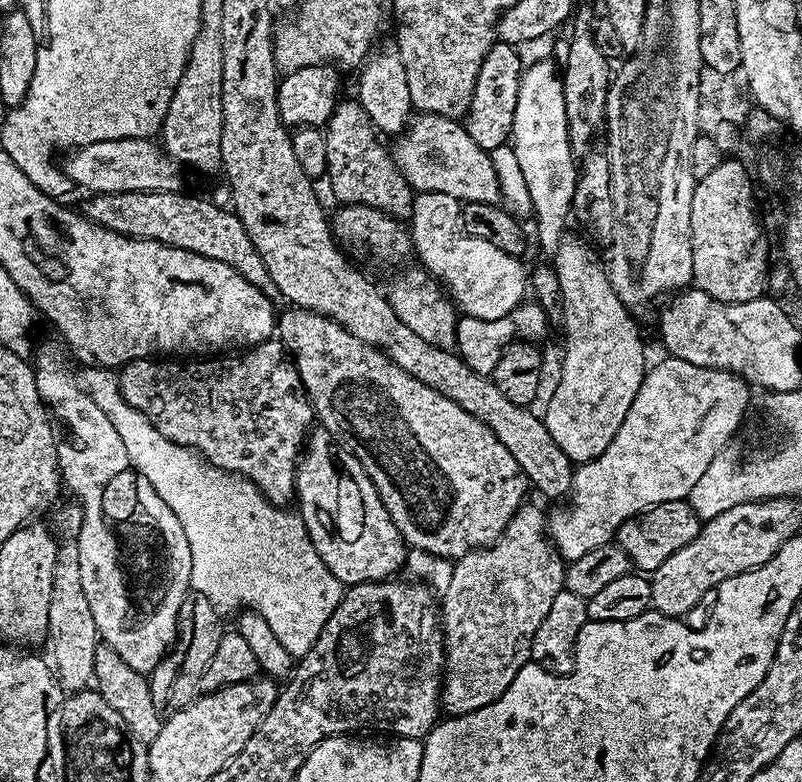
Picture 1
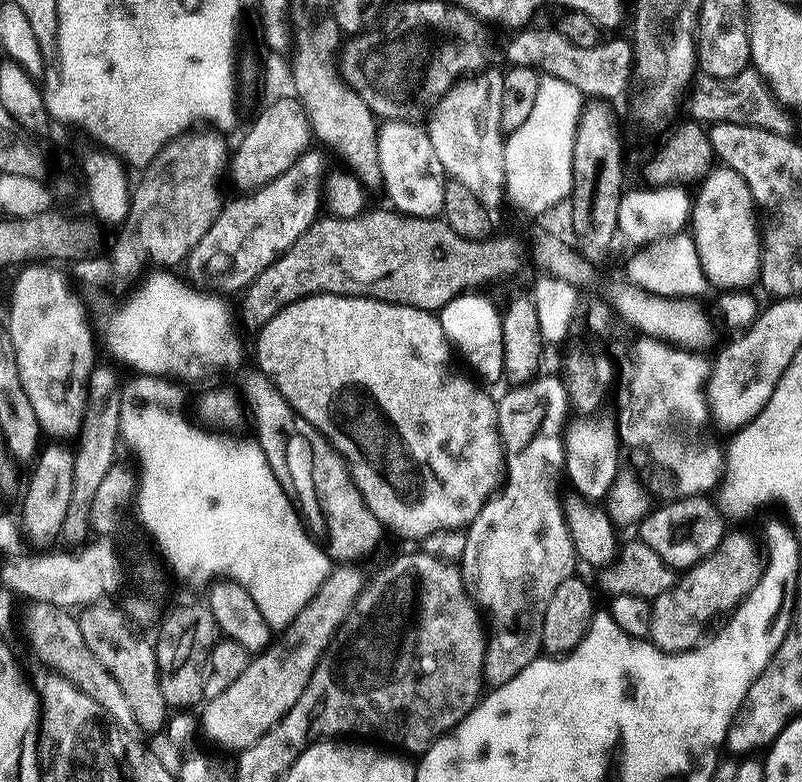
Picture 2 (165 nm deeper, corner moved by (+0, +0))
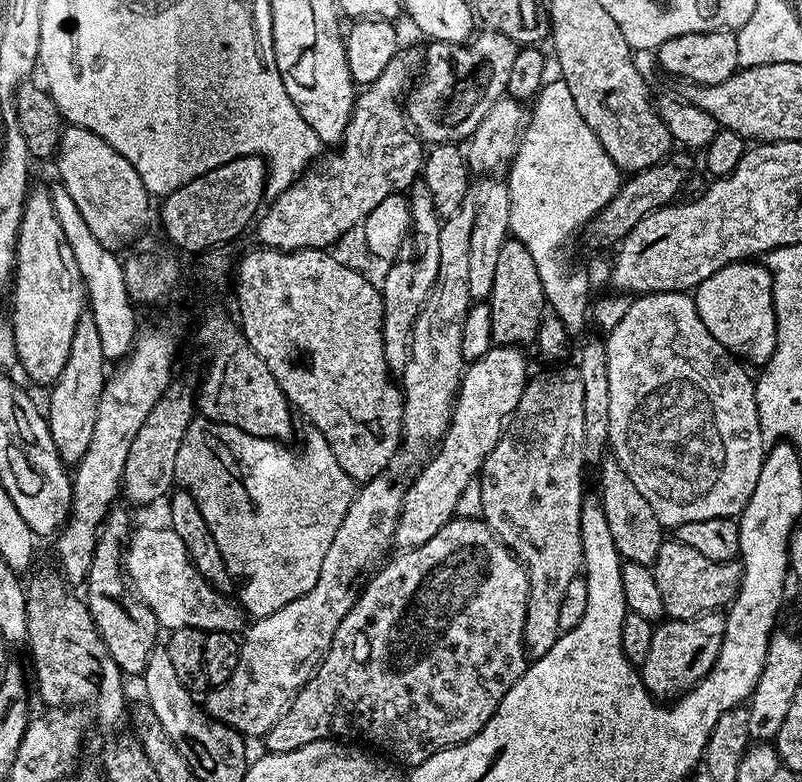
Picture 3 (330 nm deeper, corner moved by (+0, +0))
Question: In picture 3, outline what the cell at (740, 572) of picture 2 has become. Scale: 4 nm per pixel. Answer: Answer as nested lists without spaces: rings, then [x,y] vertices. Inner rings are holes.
[[[723,611],[701,612],[692,620],[665,619],[654,627],[654,638],[650,641],[650,655],[646,662],[639,665],[640,679],[648,687],[648,691],[660,702],[672,702],[696,687],[697,682],[714,666],[718,654],[722,650],[724,631],[726,630],[726,616]]]

